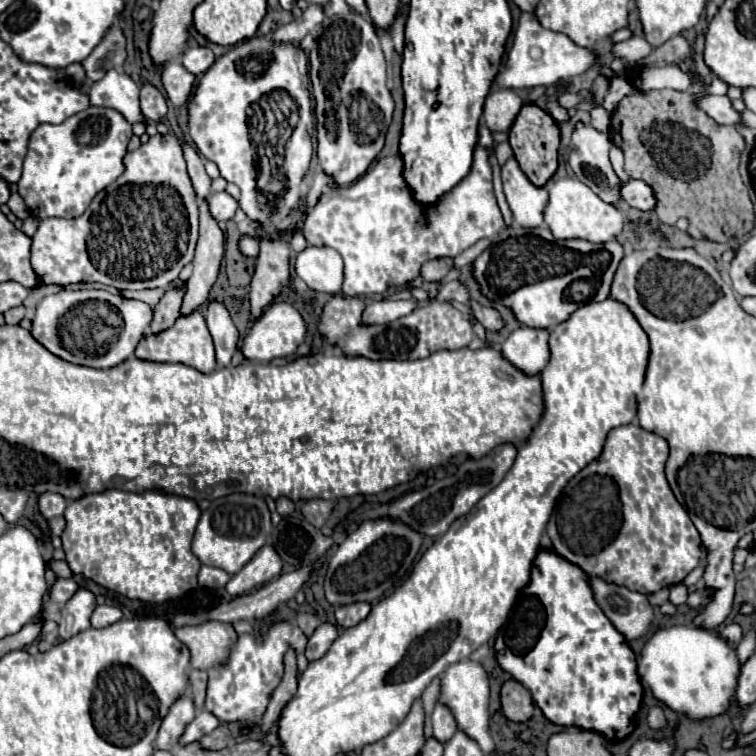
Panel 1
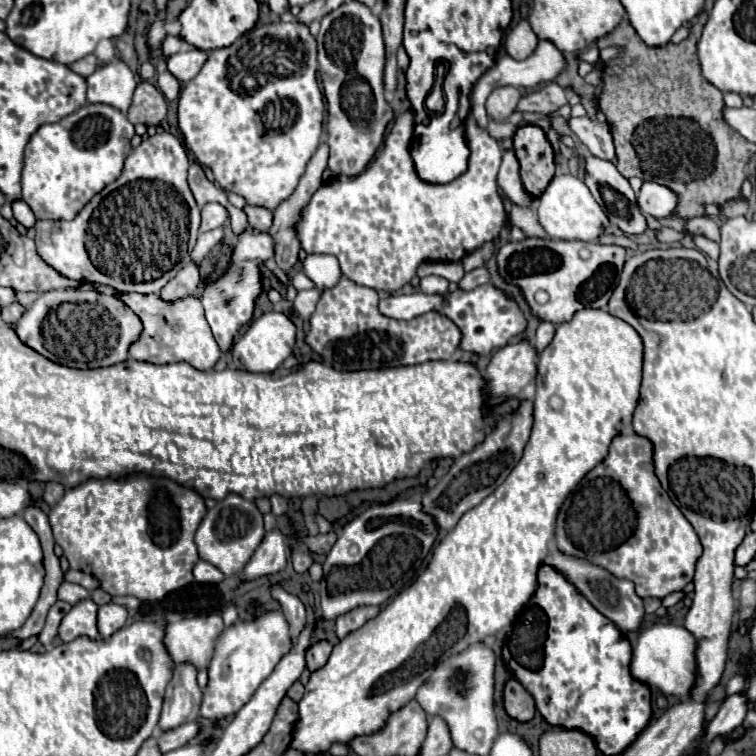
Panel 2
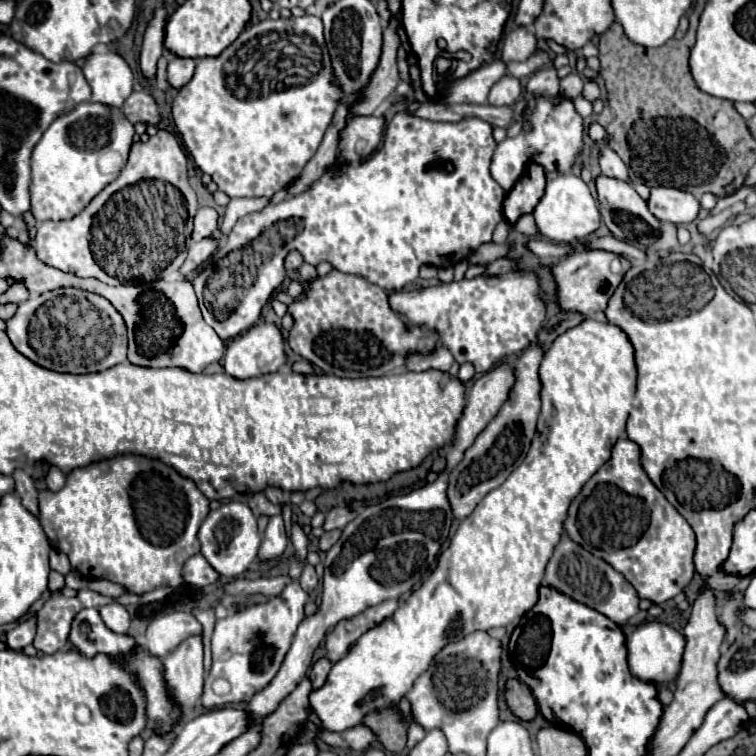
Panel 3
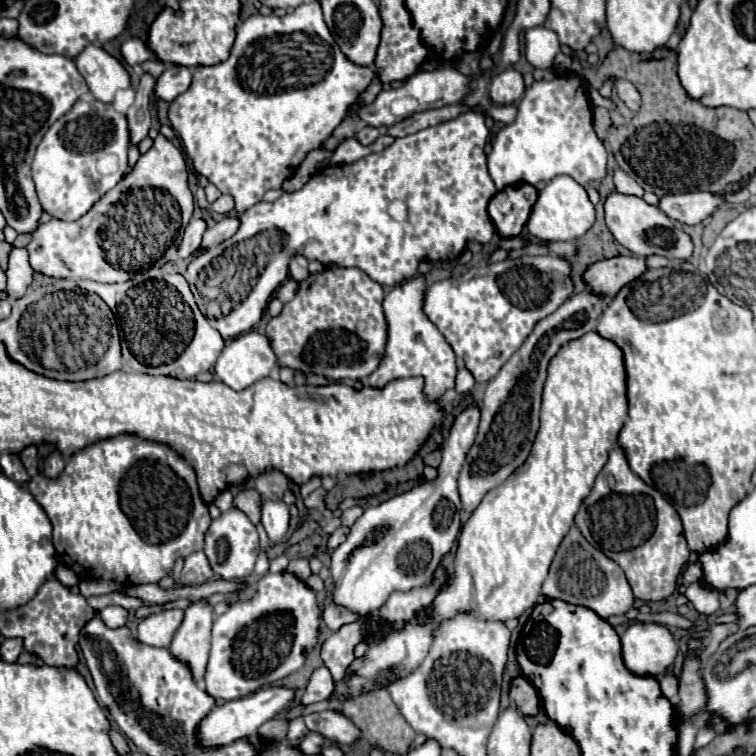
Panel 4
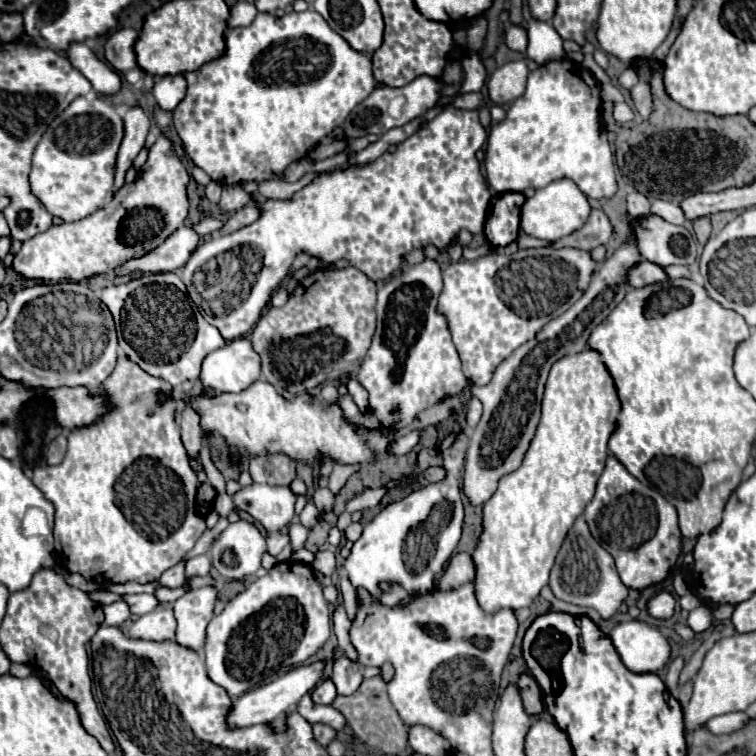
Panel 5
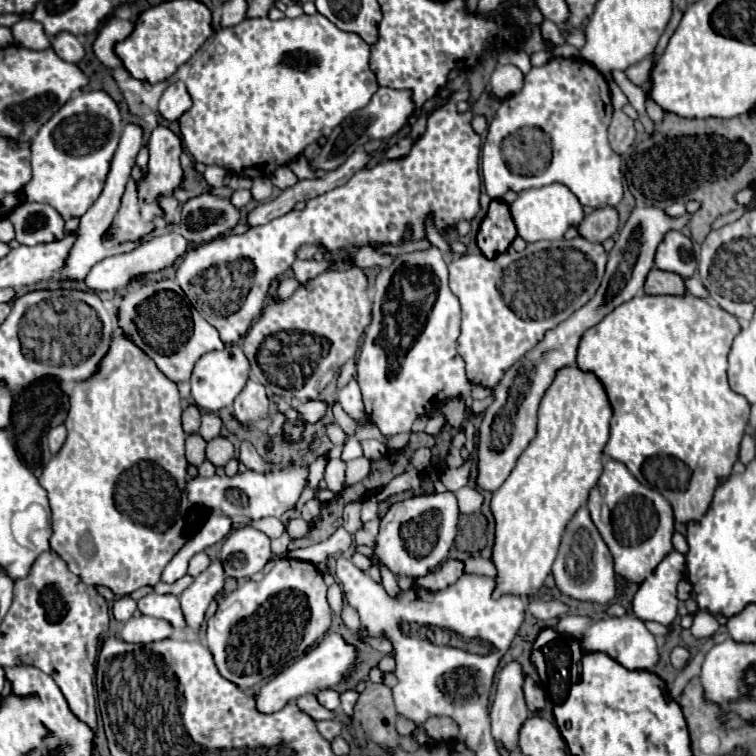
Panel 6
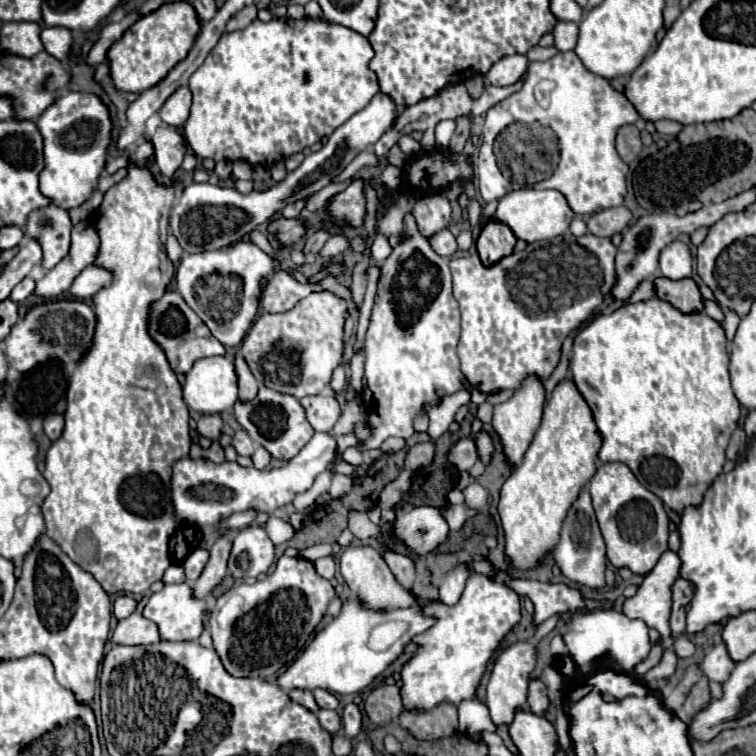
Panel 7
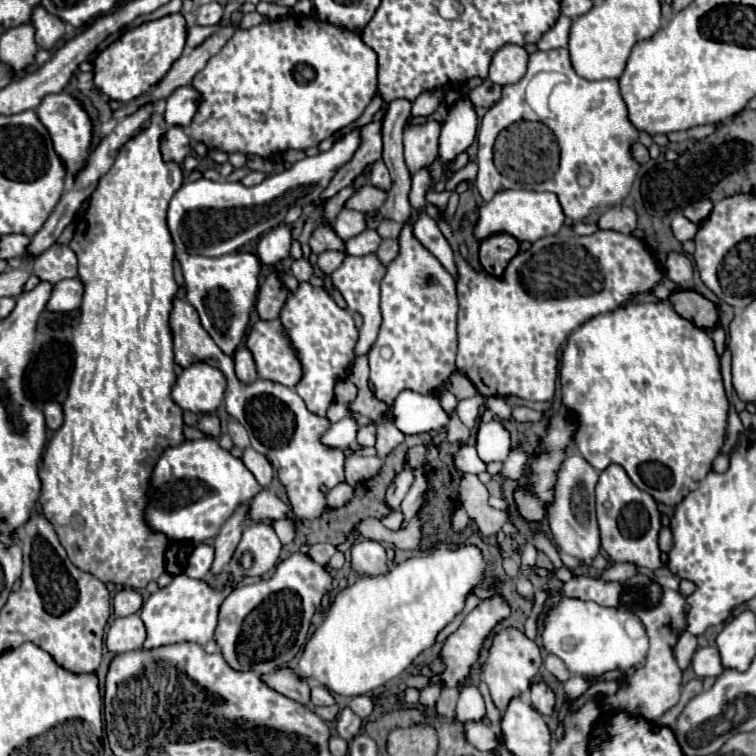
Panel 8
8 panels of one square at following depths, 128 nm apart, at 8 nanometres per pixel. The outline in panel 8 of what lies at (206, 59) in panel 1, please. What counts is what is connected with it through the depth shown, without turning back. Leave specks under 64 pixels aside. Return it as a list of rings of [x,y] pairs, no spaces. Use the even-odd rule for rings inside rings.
[[[180,86],[180,90],[174,90],[166,100],[166,110],[164,110],[166,124],[188,128],[198,110],[198,102],[200,96],[192,86]]]

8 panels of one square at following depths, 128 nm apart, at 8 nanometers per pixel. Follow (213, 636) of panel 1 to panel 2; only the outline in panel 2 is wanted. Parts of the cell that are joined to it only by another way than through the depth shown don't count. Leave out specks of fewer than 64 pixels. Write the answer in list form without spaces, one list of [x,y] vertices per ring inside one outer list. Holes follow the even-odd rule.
[[[220,614],[180,618],[168,624],[164,644],[176,664],[192,664],[202,670],[212,658],[220,630],[224,630]]]

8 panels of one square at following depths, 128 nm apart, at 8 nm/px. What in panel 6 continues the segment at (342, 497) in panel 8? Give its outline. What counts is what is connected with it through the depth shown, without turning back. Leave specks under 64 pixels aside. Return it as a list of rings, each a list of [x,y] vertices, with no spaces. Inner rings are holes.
[[[334,402],[334,404],[332,404],[332,412],[334,412],[336,422],[338,422],[346,432],[352,432],[352,426],[356,426],[356,424],[348,418],[348,414],[342,410],[342,406],[340,406],[338,402]],[[342,446],[332,448],[326,454],[328,462],[326,462],[326,470],[324,470],[324,480],[326,480],[328,488],[336,494],[344,488],[344,470],[346,470],[346,464],[340,460],[340,452],[342,452]]]

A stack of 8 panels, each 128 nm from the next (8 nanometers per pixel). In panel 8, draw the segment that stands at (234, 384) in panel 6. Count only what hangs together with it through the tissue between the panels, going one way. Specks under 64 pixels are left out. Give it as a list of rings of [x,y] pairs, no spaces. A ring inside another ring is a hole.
[[[198,362],[178,376],[172,398],[182,410],[190,410],[194,414],[212,414],[222,404],[224,392],[226,378],[222,370]]]

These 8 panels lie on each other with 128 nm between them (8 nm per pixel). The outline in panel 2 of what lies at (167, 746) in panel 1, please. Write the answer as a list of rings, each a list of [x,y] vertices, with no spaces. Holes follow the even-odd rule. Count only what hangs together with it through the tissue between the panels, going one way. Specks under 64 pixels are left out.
[[[192,664],[174,666],[174,676],[166,688],[164,708],[158,722],[162,732],[198,718],[202,690],[196,684],[196,672],[198,670]]]

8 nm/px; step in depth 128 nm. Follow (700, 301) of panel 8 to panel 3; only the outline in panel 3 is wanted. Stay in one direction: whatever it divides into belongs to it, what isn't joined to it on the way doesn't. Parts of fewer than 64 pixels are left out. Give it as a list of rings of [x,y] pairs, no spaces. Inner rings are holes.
[[[576,250],[558,262],[550,264],[550,272],[556,282],[556,300],[560,310],[578,312],[586,318],[606,310],[608,298],[616,290],[616,286],[622,282],[624,274],[628,270],[628,262],[624,256],[606,252],[606,250]]]

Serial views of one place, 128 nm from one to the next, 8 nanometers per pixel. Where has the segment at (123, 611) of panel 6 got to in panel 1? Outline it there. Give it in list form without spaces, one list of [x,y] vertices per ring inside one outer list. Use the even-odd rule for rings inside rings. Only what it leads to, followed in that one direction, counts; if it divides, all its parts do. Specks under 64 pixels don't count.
[[[96,606],[90,622],[92,622],[94,628],[106,628],[106,626],[118,622],[120,618],[122,618],[120,608],[116,608],[116,606]]]

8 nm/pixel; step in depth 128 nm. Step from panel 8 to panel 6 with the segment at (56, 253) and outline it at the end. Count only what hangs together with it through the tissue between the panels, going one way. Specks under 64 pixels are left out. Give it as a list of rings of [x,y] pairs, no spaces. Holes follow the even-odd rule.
[[[22,202],[8,214],[8,220],[14,224],[16,240],[28,246],[52,242],[66,234],[62,216],[48,204]]]

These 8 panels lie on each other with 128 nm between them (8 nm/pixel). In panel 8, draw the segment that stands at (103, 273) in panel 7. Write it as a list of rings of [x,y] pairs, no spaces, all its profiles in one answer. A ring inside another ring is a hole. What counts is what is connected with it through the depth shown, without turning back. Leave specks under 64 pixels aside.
[[[76,276],[76,278],[54,284],[54,292],[52,292],[46,308],[52,312],[66,314],[80,306],[82,296],[84,296],[84,286],[80,286],[80,278]]]

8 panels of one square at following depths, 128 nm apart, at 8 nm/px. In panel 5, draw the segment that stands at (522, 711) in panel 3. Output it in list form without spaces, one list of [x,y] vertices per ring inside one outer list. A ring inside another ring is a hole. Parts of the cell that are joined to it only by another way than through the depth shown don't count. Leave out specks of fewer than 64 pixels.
[[[522,674],[520,680],[518,680],[518,690],[520,690],[520,696],[522,696],[522,702],[524,702],[524,710],[532,716],[540,714],[544,710],[544,704],[542,704],[542,692],[540,692],[540,686],[536,684],[536,680],[528,674]]]

